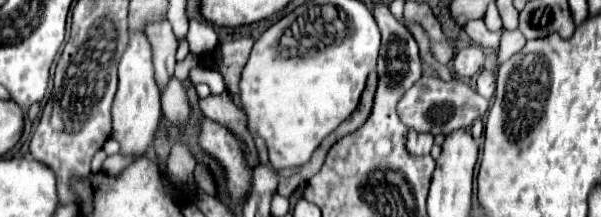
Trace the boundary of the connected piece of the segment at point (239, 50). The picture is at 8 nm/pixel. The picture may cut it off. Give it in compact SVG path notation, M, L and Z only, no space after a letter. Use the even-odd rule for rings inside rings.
M240 38L240 40L232 40L232 42L222 42L222 64L220 68L216 66L216 60L212 60L212 68L220 70L224 80L226 80L226 88L234 94L236 104L238 102L238 80L240 80L240 72L244 68L244 62L250 56L250 48L254 44L254 38Z

